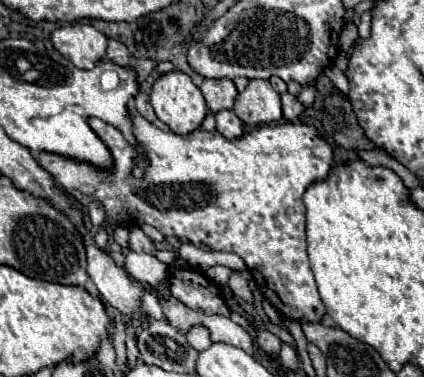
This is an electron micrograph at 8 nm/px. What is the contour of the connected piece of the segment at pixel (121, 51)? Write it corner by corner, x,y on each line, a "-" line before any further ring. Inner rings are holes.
109,39
109,47
107,47
107,59
117,63
117,65
129,65
133,55
129,53
129,49
121,43
121,41
115,41
115,39

